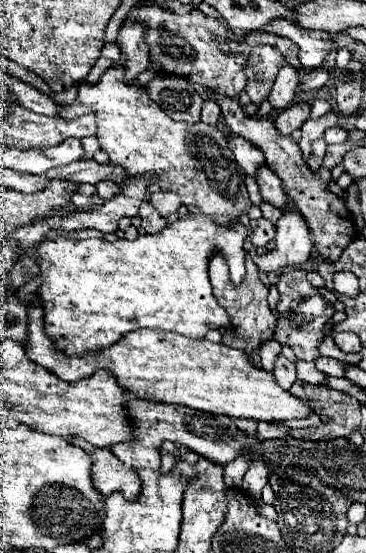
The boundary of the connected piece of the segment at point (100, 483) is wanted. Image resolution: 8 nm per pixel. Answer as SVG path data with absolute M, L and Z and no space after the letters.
M72 437L72 445L78 445L92 457L92 483L98 493L108 497L114 491L122 491L126 499L134 501L140 493L140 477L134 469L128 469L110 453L110 449L98 449L82 437Z

